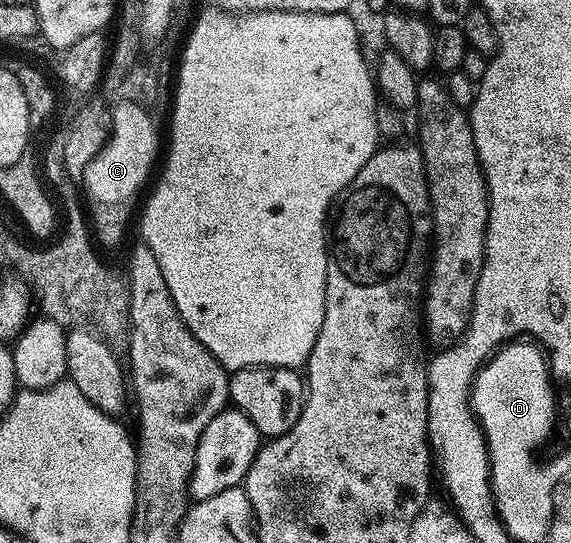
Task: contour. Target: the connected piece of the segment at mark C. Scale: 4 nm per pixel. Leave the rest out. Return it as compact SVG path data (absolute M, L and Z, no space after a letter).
M120 100L110 111L110 122L110 137L105 147L90 161L82 180L90 227L100 247L114 247L123 239L138 191L147 179L158 153L156 127L149 113L138 102Z

